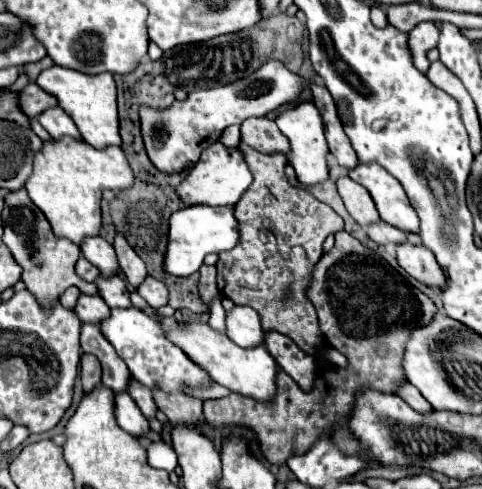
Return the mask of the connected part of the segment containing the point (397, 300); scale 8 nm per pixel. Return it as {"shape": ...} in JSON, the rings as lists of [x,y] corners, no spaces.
{"shape":[[[338,232],[332,252],[324,254],[316,264],[308,296],[318,310],[320,330],[326,342],[348,358],[348,370],[318,370],[310,394],[304,394],[296,382],[286,378],[280,370],[280,394],[276,394],[276,406],[260,406],[242,394],[204,400],[204,416],[210,426],[250,428],[260,442],[264,458],[276,466],[286,464],[290,456],[302,456],[308,452],[316,438],[322,438],[326,430],[334,432],[336,446],[344,454],[360,456],[360,442],[348,434],[348,416],[354,410],[358,390],[372,388],[384,394],[396,394],[402,382],[408,382],[402,368],[406,342],[414,330],[428,326],[436,314],[436,306],[426,294],[414,288],[382,256],[360,244],[348,232]]]}

